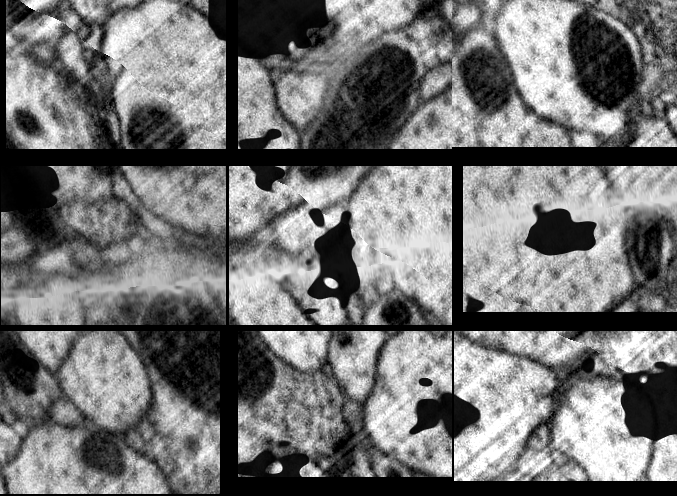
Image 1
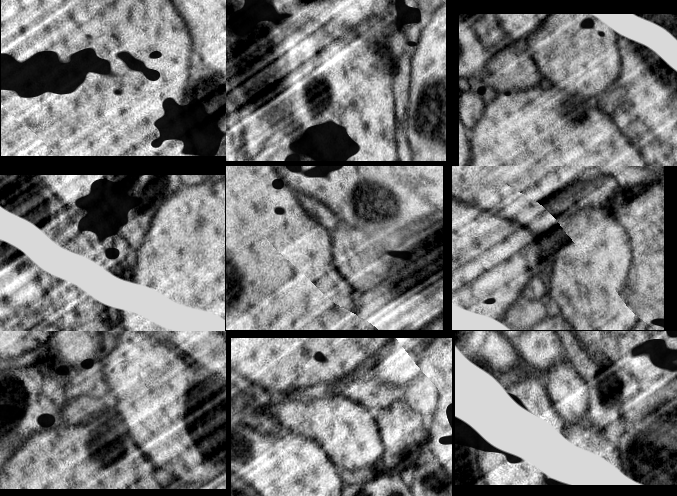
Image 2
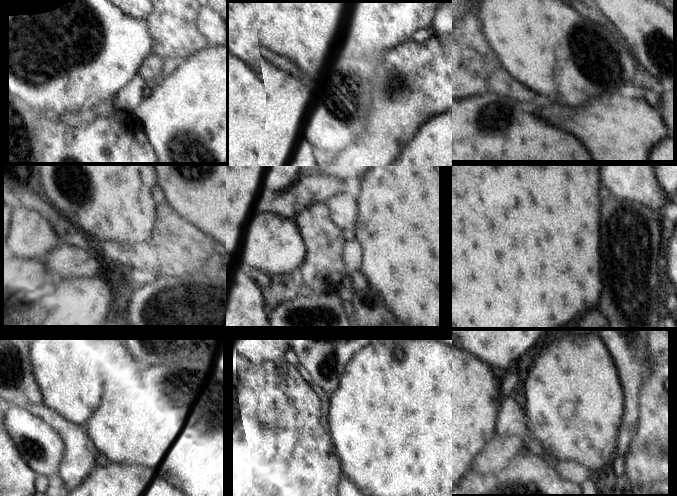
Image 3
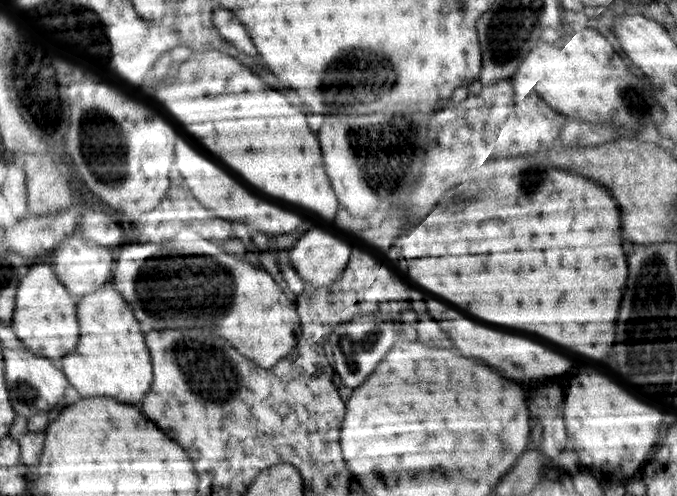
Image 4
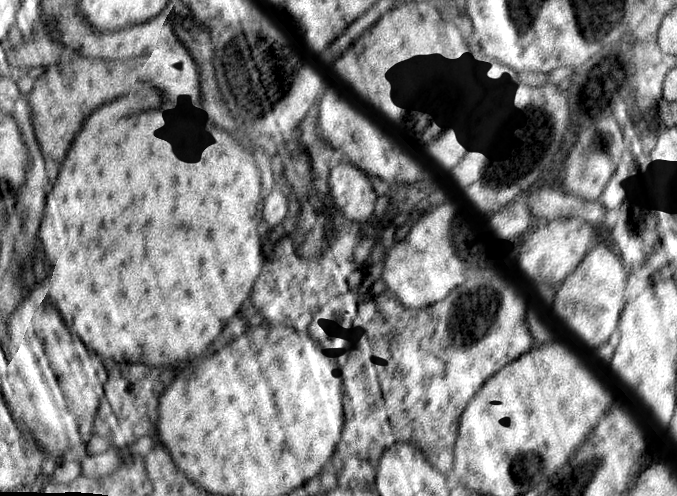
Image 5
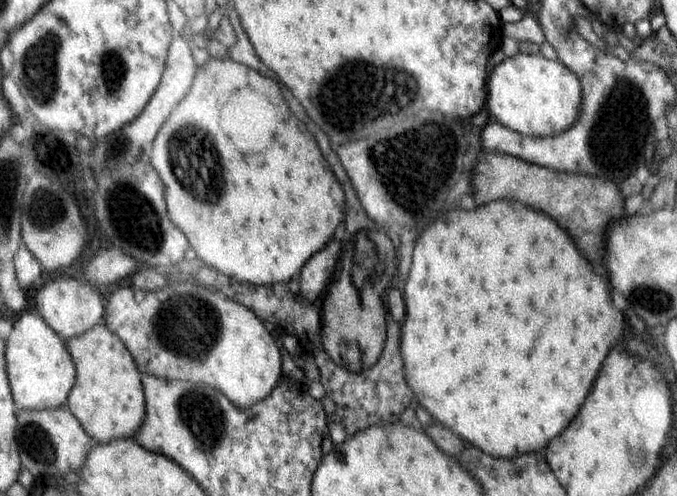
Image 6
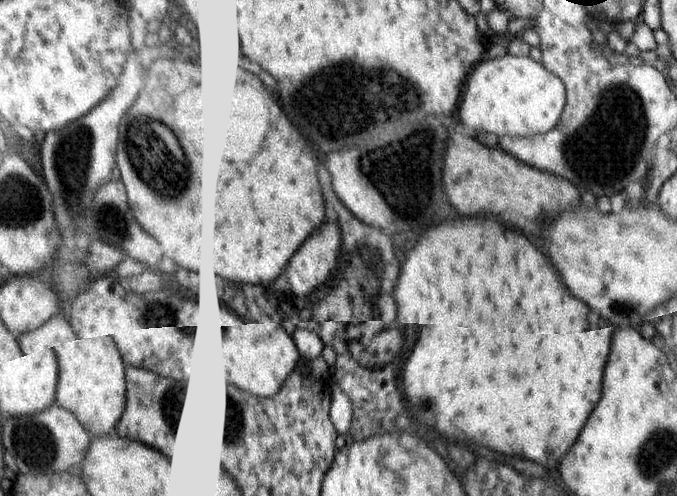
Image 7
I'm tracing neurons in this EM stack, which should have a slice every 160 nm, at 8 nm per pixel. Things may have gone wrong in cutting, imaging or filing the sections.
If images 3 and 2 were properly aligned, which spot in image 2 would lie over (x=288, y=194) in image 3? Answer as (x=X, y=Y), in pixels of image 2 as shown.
(x=371, y=375)

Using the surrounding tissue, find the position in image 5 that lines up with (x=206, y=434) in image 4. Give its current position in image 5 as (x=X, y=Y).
(x=458, y=375)

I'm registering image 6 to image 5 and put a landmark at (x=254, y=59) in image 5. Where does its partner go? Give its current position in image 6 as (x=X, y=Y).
(x=416, y=147)

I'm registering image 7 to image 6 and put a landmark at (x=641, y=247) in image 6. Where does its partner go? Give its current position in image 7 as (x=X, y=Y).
(x=628, y=248)

